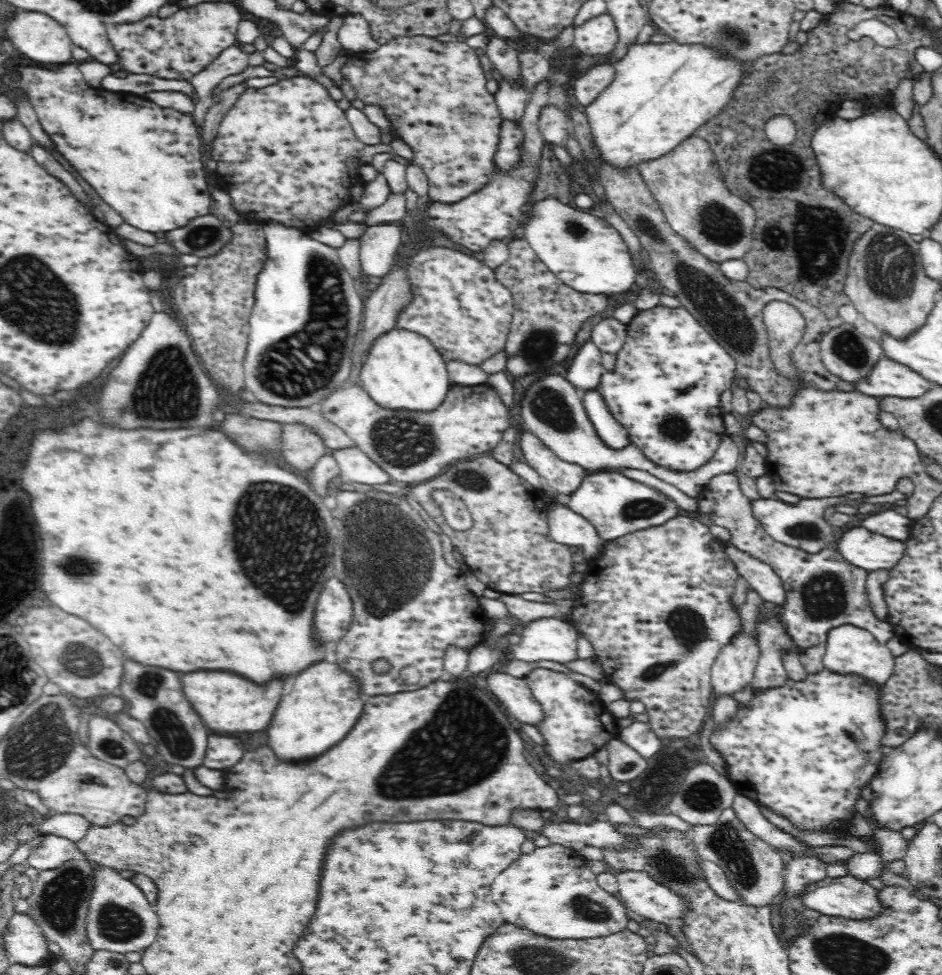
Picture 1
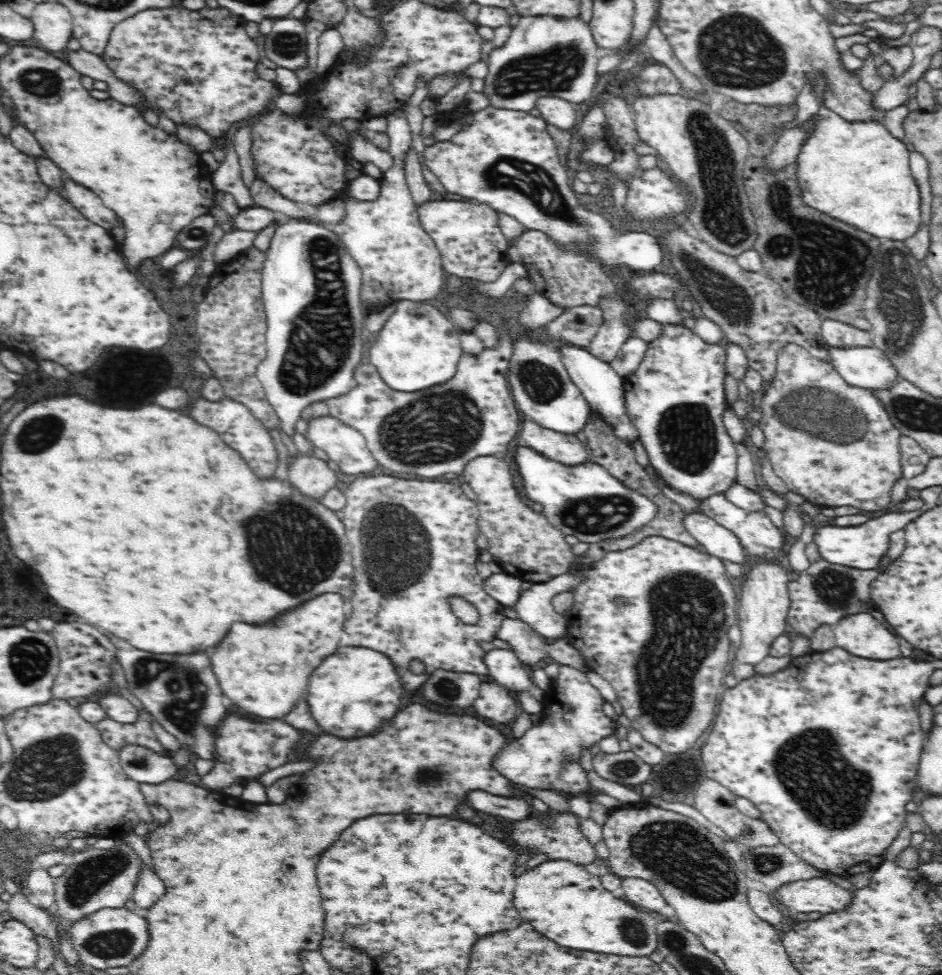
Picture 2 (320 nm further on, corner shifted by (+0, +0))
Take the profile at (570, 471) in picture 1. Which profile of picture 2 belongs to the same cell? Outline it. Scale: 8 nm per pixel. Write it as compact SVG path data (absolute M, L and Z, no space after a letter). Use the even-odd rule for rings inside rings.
M530 422L522 424L516 436L516 444L530 446L534 451L544 454L545 458L562 462L562 464L582 464L591 459L587 444L583 444L576 435L563 435Z

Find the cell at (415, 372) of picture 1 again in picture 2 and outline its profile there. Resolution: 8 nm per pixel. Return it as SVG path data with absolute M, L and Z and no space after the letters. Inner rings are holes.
M402 300L395 306L396 310L378 332L374 344L367 345L365 361L376 367L381 380L394 391L416 392L451 380L463 354L460 328L453 324L448 313L441 312L428 302Z

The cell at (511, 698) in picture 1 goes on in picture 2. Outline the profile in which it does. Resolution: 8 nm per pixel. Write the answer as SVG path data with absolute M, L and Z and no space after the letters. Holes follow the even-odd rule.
M494 648L484 656L484 664L488 673L494 677L496 683L504 686L515 695L518 690L532 688L538 699L541 698L542 689L539 689L524 670L524 664L510 649Z

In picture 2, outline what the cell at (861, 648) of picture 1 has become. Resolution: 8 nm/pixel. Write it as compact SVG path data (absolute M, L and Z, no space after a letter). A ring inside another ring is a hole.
M868 610L841 618L832 627L837 646L849 654L874 660L902 657L896 634Z

